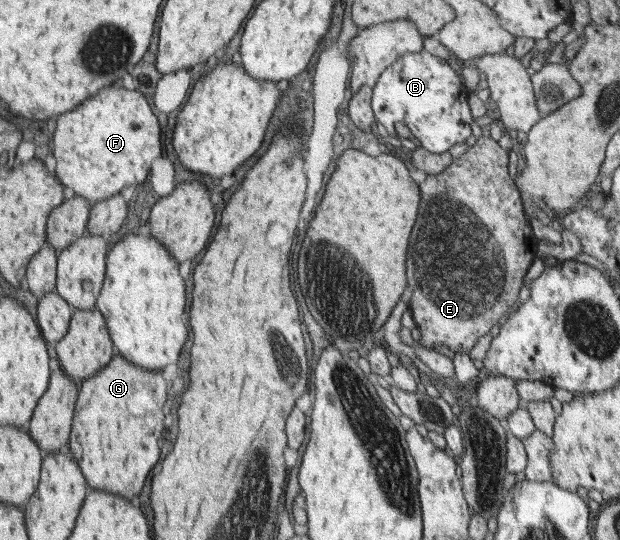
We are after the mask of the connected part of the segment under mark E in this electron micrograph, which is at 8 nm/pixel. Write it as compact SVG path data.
M481 136L477 139L473 147L469 147L467 152L461 156L454 158L452 164L442 171L432 172L427 175L425 181L420 183L421 203L419 205L419 215L417 215L417 223L413 227L411 233L411 241L409 241L409 251L407 251L407 281L413 287L413 295L410 301L409 309L412 311L413 319L416 327L421 330L422 336L419 340L421 347L426 350L433 350L436 344L446 345L449 349L459 352L471 352L475 344L479 341L479 337L489 333L489 329L498 323L499 318L507 314L509 308L518 301L519 291L523 285L523 277L527 273L531 263L537 256L536 245L537 238L531 230L530 220L526 218L524 206L520 191L516 187L516 183L509 175L509 153L503 150L499 145L497 137Z

